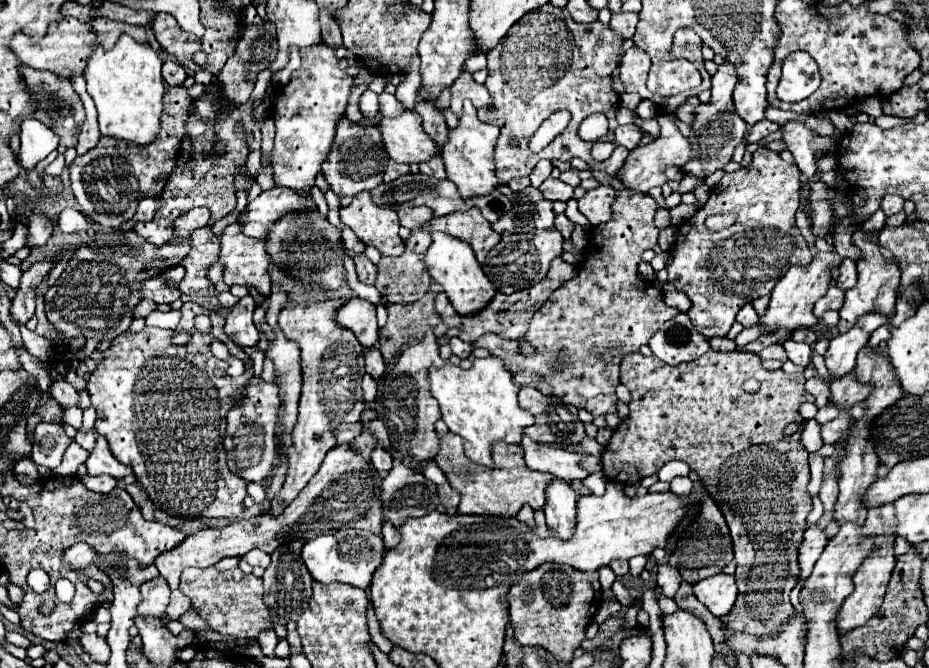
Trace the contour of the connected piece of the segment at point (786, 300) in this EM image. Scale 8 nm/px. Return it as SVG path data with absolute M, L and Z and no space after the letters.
M818 252L808 266L800 266L800 264L792 266L786 272L786 276L778 280L776 288L772 290L768 310L764 316L760 316L760 324L764 324L770 332L774 332L776 328L796 330L796 328L814 326L818 322L812 314L814 304L826 294L826 290L832 282L832 270L836 270L840 262L842 262L842 256L838 256L838 252Z

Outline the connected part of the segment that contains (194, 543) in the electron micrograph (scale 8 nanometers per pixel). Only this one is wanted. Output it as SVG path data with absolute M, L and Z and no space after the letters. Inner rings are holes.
M342 444L332 448L316 476L306 484L306 488L298 494L298 498L286 506L286 512L272 516L262 514L260 518L242 520L236 524L230 524L222 530L202 530L192 536L188 536L182 544L178 544L174 550L168 550L156 558L156 568L166 578L172 590L178 588L178 580L184 568L208 568L216 564L222 558L228 556L244 556L252 548L260 548L268 554L272 554L280 544L286 542L286 538L306 538L316 534L326 534L330 530L342 530L342 528L360 528L370 532L380 532L382 528L382 508L378 500L382 476L374 470L370 462L360 458L350 450L350 444ZM374 476L376 476L376 498L374 498Z

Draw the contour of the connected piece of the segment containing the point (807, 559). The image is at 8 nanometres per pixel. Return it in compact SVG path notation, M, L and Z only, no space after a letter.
M812 524L804 532L804 542L800 544L800 580L808 578L808 574L812 572L812 568L814 568L816 560L820 558L826 544L828 544L826 532L820 530L818 524Z

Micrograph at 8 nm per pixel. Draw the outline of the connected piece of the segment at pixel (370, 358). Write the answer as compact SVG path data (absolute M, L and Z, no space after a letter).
M374 346L374 350L364 352L364 362L366 362L366 372L370 376L374 376L374 378L380 378L384 374L384 370L386 370L382 354L380 354L380 350L376 346Z

